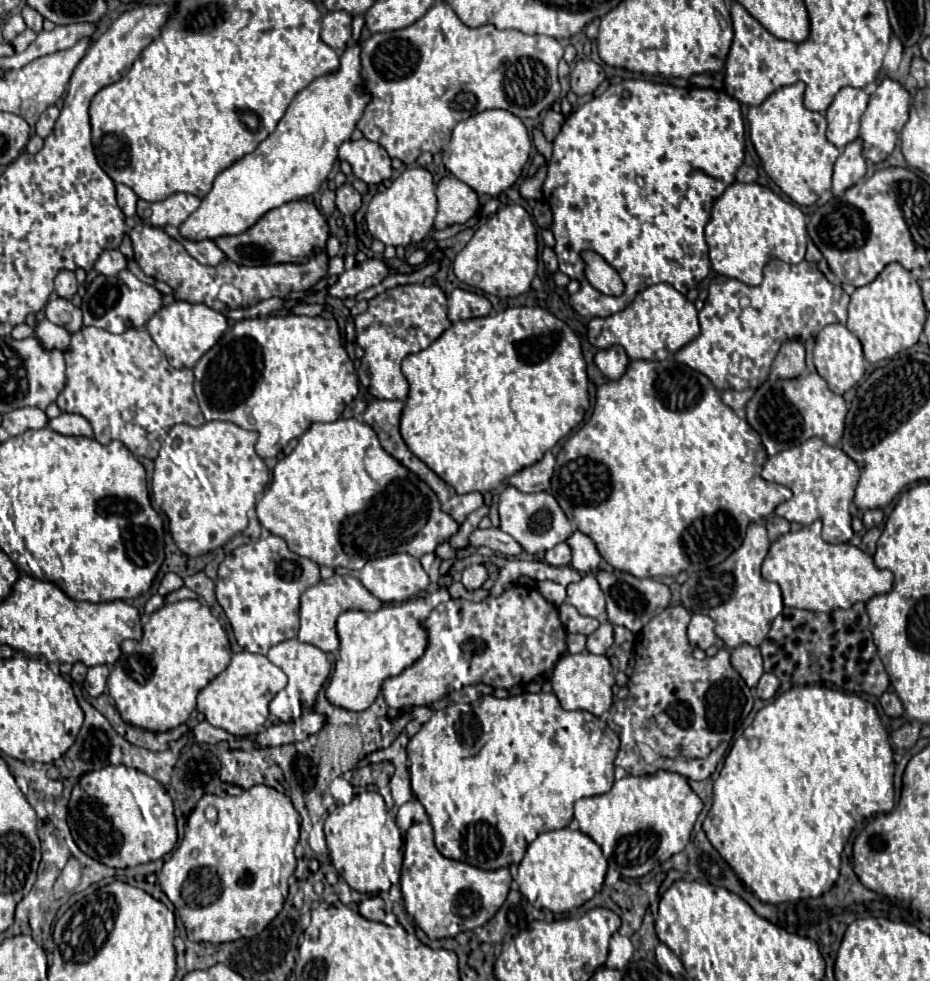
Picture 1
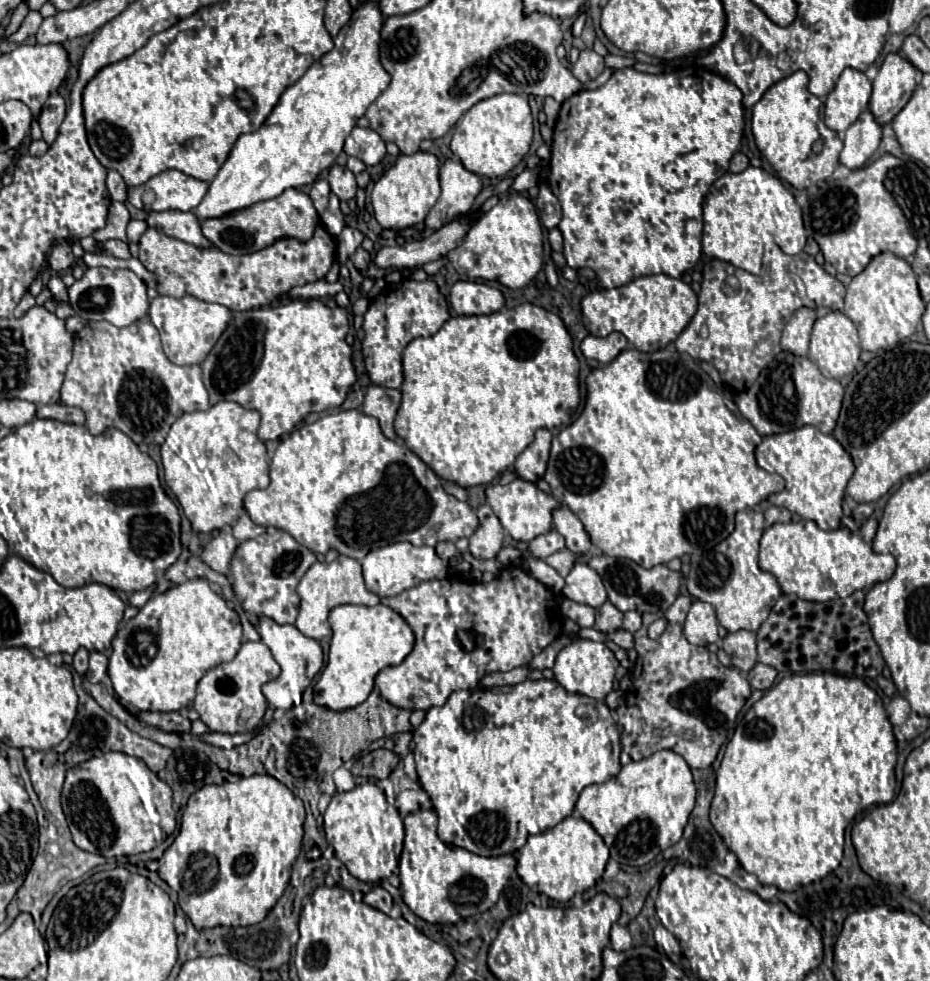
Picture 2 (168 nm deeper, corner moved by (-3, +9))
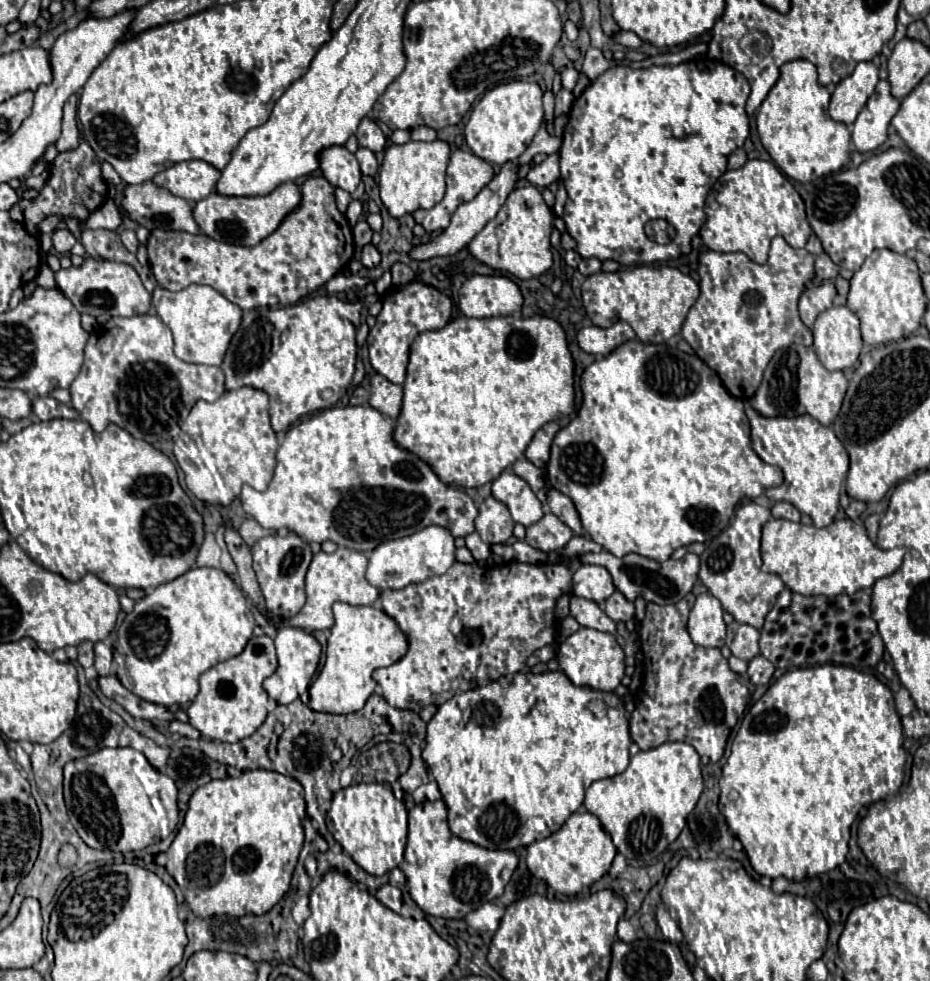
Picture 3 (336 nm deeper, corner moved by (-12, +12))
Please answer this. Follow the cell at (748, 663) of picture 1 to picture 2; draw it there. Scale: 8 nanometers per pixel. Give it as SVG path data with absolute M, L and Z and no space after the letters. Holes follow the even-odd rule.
M739 630L733 634L727 634L721 642L723 650L729 654L731 664L743 672L749 674L753 666L757 664L757 636L749 630Z

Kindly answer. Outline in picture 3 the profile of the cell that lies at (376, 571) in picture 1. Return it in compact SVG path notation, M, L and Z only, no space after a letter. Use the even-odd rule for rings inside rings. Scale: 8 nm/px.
M424 527L422 531L416 531L414 535L392 539L386 543L380 543L374 551L368 553L368 571L366 579L374 587L382 589L402 589L410 583L426 581L428 577L442 575L448 571L448 567L456 561L454 559L454 537L446 527Z

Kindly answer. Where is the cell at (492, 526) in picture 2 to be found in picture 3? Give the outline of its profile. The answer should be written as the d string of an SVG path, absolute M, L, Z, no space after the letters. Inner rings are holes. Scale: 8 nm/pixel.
M486 497L478 507L476 531L488 545L506 543L512 537L514 521L510 519L510 511L506 511L504 503L498 503L494 497Z

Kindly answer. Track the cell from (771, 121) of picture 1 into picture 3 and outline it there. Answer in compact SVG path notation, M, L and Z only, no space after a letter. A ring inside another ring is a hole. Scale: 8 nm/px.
M806 59L788 61L780 67L780 79L762 101L756 125L764 149L790 179L808 183L840 171L850 161L850 129L828 115L830 93L818 83L816 67Z

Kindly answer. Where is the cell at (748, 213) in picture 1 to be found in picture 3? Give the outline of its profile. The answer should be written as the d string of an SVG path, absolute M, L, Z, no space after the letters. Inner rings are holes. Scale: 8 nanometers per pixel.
M750 159L740 169L726 171L706 197L706 223L700 227L704 245L712 251L742 251L754 263L766 263L770 241L780 235L792 247L804 247L812 229L806 221L804 201L782 175L782 171L762 159Z

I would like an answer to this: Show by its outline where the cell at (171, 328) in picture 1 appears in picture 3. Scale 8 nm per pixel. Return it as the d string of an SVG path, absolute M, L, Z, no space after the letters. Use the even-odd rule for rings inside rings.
M196 283L178 293L166 291L164 287L156 287L152 293L152 305L174 335L176 357L180 357L186 363L220 365L230 345L230 339L238 331L242 319L242 309L238 305L228 301L222 293L214 291L212 287Z

